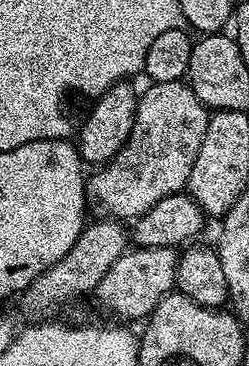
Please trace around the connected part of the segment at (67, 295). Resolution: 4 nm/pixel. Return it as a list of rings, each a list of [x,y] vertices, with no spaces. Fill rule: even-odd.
[[[93,220],[82,230],[79,240],[63,256],[63,260],[56,262],[51,268],[44,270],[38,278],[22,290],[19,295],[21,301],[21,314],[25,320],[45,320],[50,317],[52,310],[81,298],[84,294],[92,295],[97,289],[99,280],[107,276],[107,268],[123,256],[130,245],[131,238],[120,221],[117,220]]]

